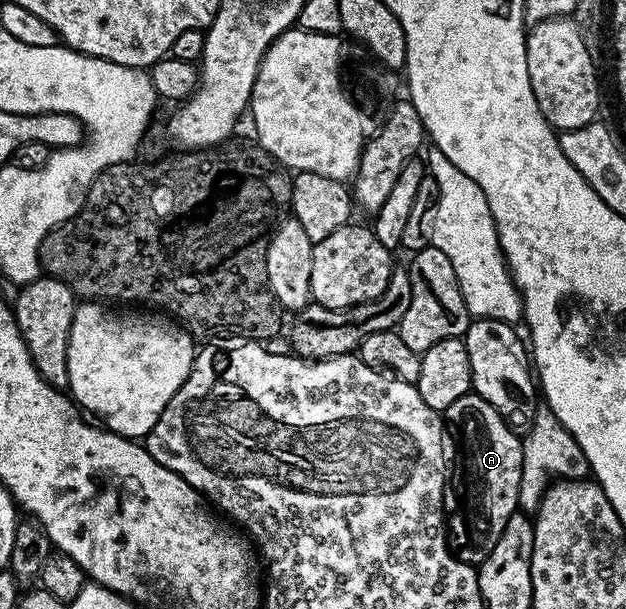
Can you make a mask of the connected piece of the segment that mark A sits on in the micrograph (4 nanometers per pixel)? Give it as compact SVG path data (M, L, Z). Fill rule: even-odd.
M476 394L452 401L444 413L452 443L458 446L462 458L462 476L453 480L452 491L458 494L458 504L448 515L448 542L454 556L471 565L481 565L496 549L502 527L508 517L519 510L518 490L522 468L522 439ZM454 434L454 435L453 435Z

